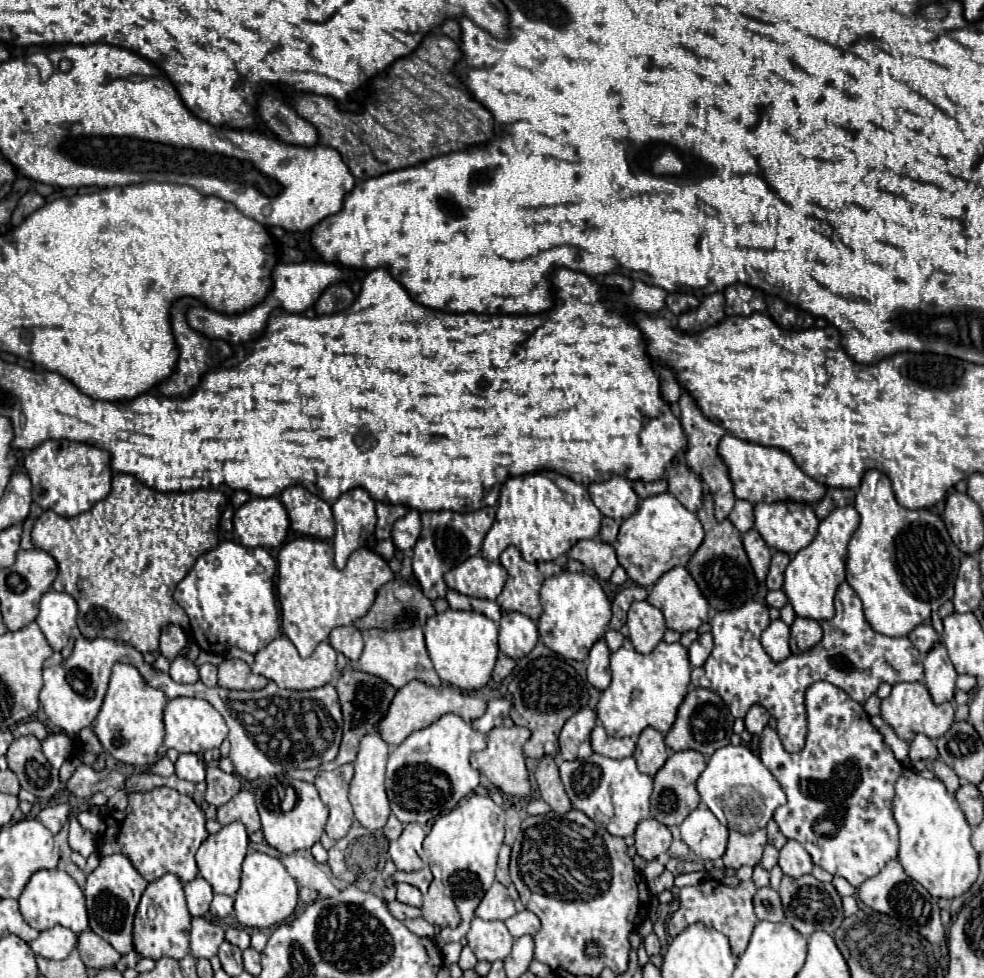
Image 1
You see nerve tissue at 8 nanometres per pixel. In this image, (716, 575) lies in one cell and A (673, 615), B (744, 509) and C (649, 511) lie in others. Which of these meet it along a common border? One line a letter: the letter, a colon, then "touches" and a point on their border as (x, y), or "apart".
A: touches (699, 588)
B: touches (734, 525)
C: touches (701, 541)

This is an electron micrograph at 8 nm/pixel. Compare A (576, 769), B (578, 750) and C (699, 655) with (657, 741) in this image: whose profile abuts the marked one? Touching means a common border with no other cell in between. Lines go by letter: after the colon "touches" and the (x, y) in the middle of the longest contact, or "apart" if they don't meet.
A: touches (639, 769)
B: apart
C: apart

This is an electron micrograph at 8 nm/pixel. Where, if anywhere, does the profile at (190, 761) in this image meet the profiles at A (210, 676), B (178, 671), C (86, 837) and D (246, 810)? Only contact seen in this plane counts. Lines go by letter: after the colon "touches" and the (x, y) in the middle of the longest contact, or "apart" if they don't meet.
A: apart
B: apart
C: apart
D: apart

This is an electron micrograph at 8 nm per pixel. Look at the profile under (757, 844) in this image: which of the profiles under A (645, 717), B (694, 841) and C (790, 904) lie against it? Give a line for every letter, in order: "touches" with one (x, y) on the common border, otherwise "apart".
A: apart
B: touches (726, 845)
C: apart

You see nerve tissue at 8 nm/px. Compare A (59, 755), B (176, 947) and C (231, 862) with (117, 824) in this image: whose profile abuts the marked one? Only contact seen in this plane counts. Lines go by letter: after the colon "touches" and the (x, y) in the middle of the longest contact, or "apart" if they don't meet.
A: apart
B: touches (166, 874)
C: touches (195, 853)

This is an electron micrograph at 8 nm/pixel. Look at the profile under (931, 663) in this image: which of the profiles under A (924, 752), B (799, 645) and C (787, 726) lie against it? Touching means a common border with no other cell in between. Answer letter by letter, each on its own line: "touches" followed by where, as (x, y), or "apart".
A: apart
B: apart
C: touches (923, 668)

